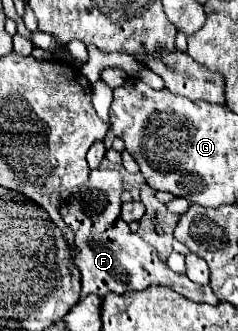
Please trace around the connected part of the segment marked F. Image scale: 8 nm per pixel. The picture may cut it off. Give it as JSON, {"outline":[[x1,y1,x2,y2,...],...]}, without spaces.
{"outline":[[95,169,89,173,89,181,79,187,77,193,61,201,61,217,69,229,73,229,73,245,77,249,75,263,83,275,83,289,79,301,89,293,105,297,107,293,123,295,127,291,143,291,151,285,165,285,183,295,189,301,219,305,219,299,209,285,197,285,187,275,173,273,159,261,157,251,145,243,137,233,129,231,129,225,119,217,121,207,121,173,111,169]]}

